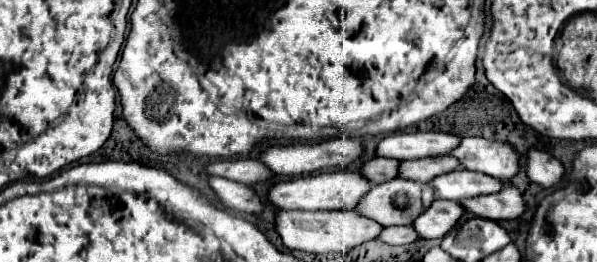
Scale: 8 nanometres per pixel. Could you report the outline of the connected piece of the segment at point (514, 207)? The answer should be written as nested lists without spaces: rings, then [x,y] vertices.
[[[506,183],[498,193],[460,199],[458,203],[474,215],[494,221],[516,219],[524,213],[524,201],[520,197],[520,191],[512,183]]]

